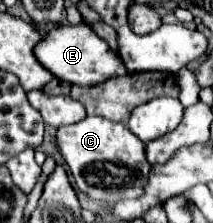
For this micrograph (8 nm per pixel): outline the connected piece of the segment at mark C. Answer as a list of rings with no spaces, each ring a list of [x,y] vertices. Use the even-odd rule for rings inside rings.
[[[85,117],[79,123],[63,125],[57,129],[55,145],[65,159],[65,165],[75,177],[77,187],[91,199],[99,201],[119,201],[119,197],[139,197],[143,193],[143,179],[149,173],[149,163],[143,157],[143,141],[135,137],[127,125],[115,123],[103,117]],[[93,163],[113,163],[113,165],[93,165]]]

